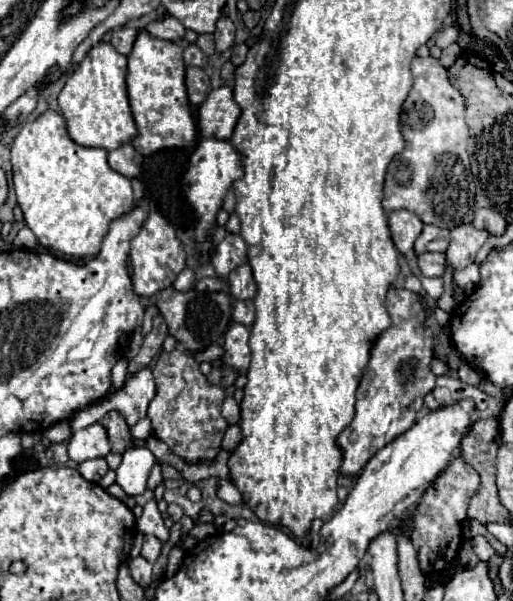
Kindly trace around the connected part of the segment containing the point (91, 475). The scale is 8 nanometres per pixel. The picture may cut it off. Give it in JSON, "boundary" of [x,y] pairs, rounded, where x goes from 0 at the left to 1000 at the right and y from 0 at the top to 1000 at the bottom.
{"boundary":[[[193,760],[193,764],[173,764],[173,767],[158,770],[158,774],[154,774],[154,784],[158,784],[158,790],[162,790],[170,800],[193,804],[197,794],[212,784],[212,774],[209,774],[209,767],[205,767],[201,760]]]}

